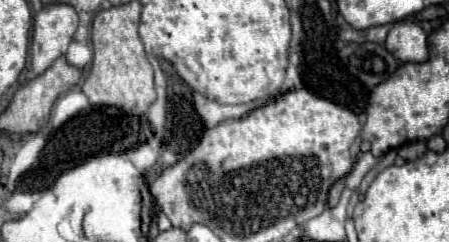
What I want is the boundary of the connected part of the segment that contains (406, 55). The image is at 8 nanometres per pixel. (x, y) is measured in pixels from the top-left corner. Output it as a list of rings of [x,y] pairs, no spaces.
[[[397,22],[385,40],[385,48],[399,62],[425,62],[427,60],[427,36],[421,26],[413,22]]]

